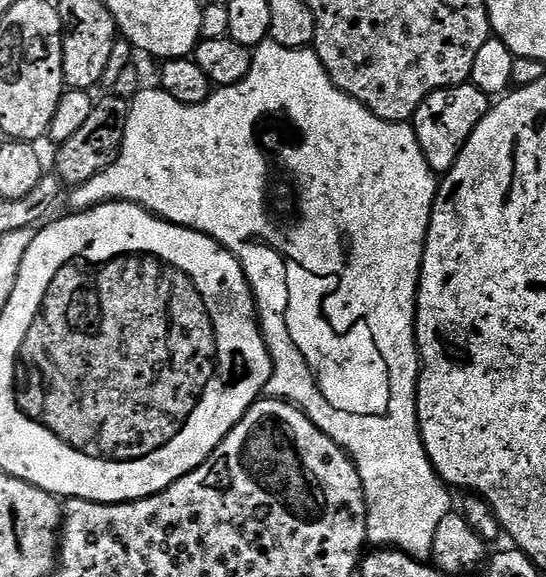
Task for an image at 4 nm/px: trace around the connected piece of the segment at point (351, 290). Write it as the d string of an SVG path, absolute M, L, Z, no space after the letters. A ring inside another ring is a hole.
M270 41L254 48L251 68L246 79L237 85L212 90L203 104L182 104L167 91L142 89L130 100L129 121L125 141L117 161L97 177L85 181L70 192L72 208L87 211L99 203L126 201L138 203L179 227L191 227L202 235L216 239L224 249L232 251L251 282L259 312L263 337L271 354L271 376L266 394L305 412L322 431L351 456L363 482L367 498L367 538L375 547L398 547L400 551L426 560L431 554L433 533L452 510L451 495L427 456L423 438L419 436L419 346L415 343L415 302L419 296L419 274L429 233L429 221L435 204L437 175L425 161L425 153L410 122L390 123L377 117L365 105L346 95L327 75L314 50L285 49Z

